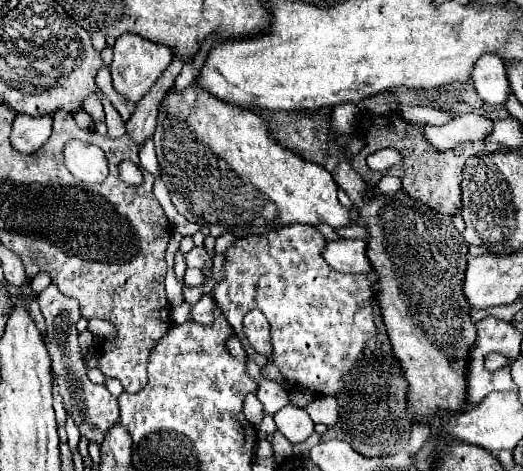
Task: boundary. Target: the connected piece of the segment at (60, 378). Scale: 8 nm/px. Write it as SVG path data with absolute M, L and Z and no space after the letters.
M53 283L37 295L37 303L41 307L41 313L47 323L45 333L45 345L51 357L51 373L57 383L59 395L63 397L63 407L75 421L79 433L87 437L89 443L101 443L109 429L119 421L119 401L113 397L105 385L97 385L87 377L87 363L83 359L83 351L79 345L79 331L77 321L81 319L79 305L75 299L65 297Z

